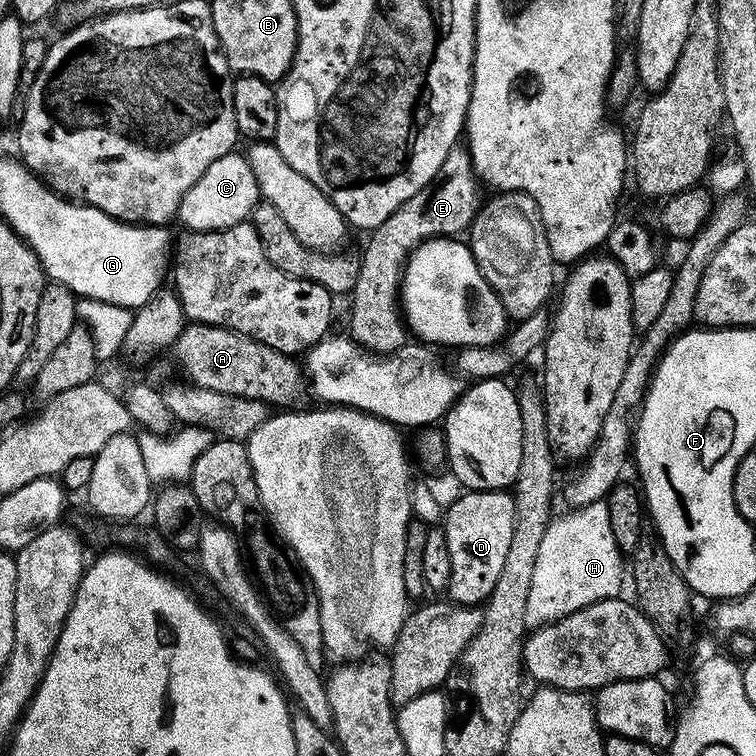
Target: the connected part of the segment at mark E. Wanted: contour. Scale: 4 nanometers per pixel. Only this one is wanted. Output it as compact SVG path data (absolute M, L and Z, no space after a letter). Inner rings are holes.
M457 146L446 154L446 162L442 162L438 174L434 174L427 186L418 190L414 198L402 202L402 206L382 222L382 226L371 229L369 236L372 237L364 248L364 256L359 257L358 282L350 293L352 317L348 320L347 329L350 339L365 352L388 356L409 343L410 332L402 315L398 291L404 265L412 251L425 240L456 238L467 233L482 203L480 191L482 188L476 179L467 147Z

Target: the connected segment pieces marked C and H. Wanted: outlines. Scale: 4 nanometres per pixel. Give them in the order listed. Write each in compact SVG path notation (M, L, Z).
M233 150L227 152L218 162L210 162L206 174L186 190L180 203L178 220L190 232L213 232L230 226L245 223L251 217L252 211L260 203L262 197L260 187L254 178L254 170L250 166L247 155Z
M607 499L588 503L584 507L571 509L567 516L553 517L538 546L538 555L534 562L533 581L526 602L525 624L535 630L546 623L560 620L566 614L584 609L596 601L615 599L621 592L622 553L614 542L613 530L610 529L610 512Z

